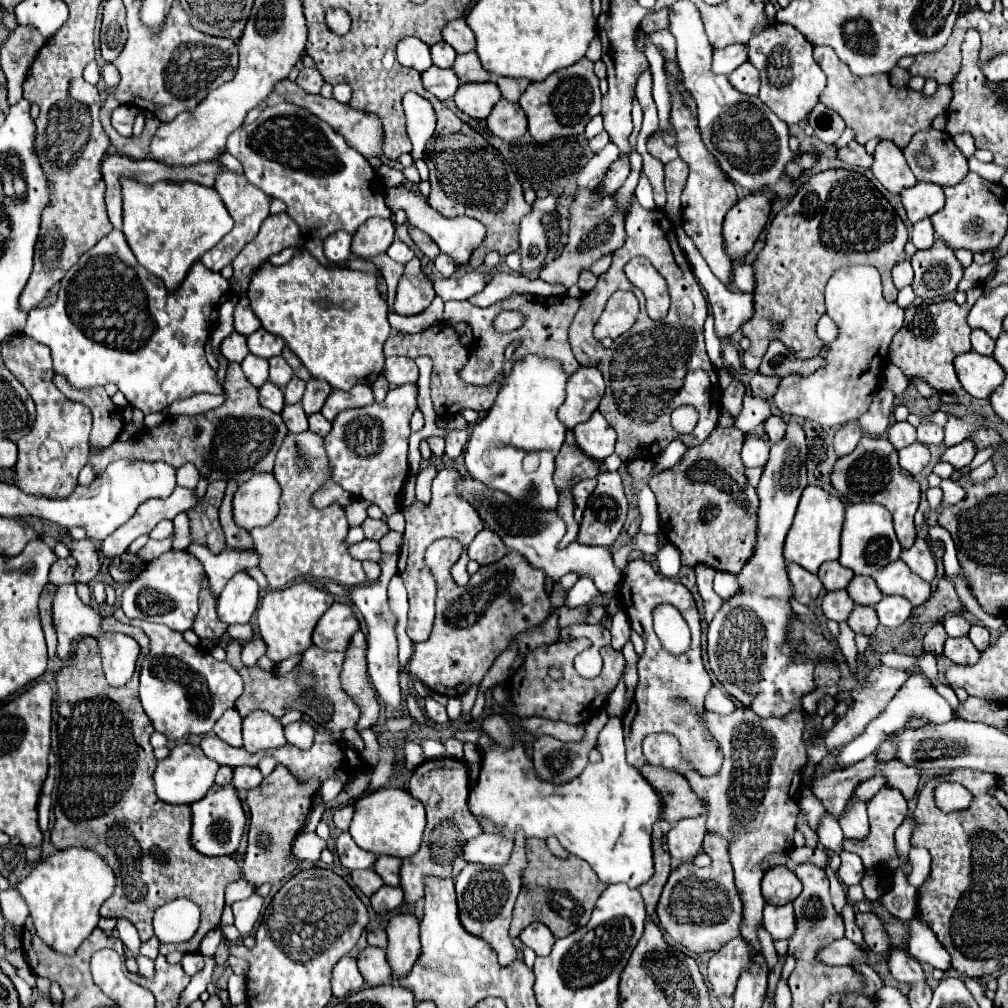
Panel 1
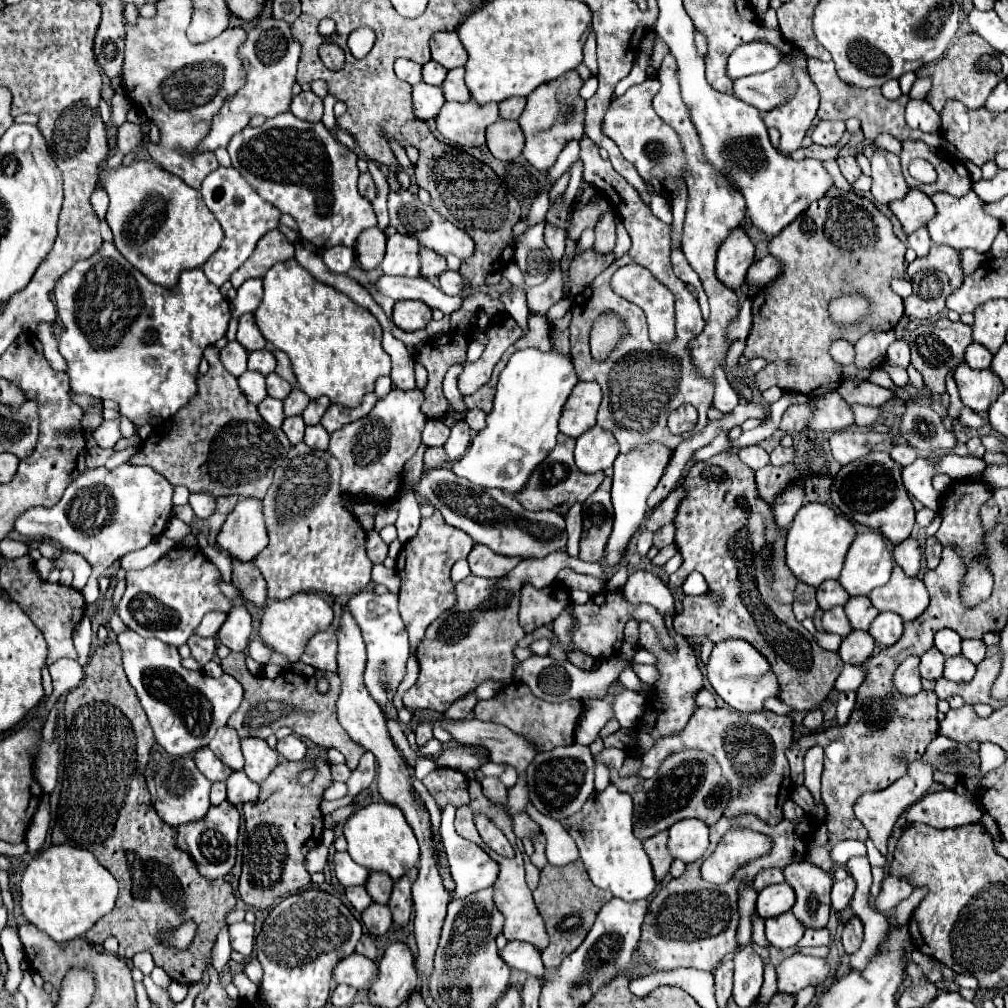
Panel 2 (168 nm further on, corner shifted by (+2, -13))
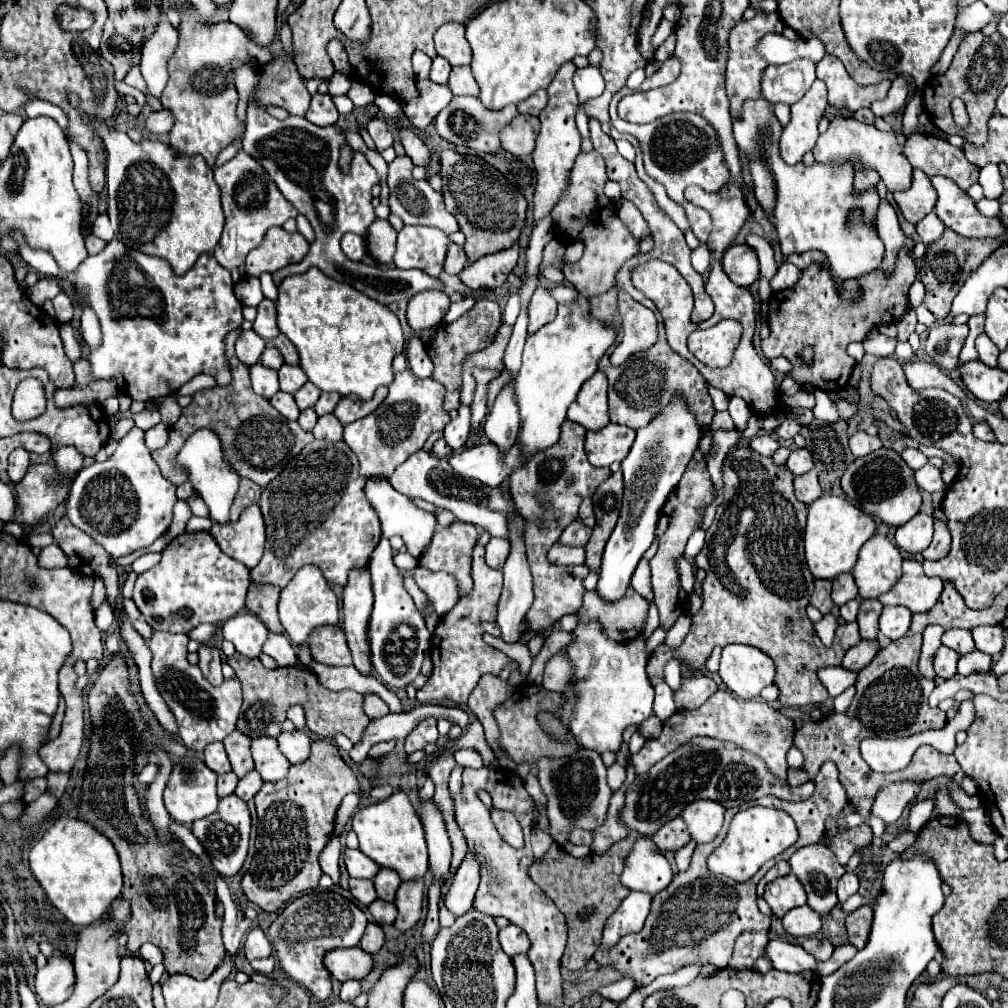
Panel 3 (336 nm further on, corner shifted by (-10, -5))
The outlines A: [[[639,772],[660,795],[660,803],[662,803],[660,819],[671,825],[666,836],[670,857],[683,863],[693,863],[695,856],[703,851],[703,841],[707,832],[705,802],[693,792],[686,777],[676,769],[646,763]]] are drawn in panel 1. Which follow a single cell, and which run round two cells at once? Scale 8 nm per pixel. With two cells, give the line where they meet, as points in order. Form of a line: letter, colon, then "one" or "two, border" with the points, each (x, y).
A: two, border (705, 815), (683, 817), (671, 825)

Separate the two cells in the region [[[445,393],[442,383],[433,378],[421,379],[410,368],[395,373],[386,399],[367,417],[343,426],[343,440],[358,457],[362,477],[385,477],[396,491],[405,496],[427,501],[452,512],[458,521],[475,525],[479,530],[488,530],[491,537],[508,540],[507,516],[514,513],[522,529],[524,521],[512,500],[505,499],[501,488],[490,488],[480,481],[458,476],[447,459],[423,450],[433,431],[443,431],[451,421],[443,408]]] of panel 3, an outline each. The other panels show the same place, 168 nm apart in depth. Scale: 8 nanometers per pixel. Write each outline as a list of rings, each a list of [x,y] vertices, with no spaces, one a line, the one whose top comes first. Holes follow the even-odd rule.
[[[410,368],[395,373],[386,399],[380,406],[359,421],[343,426],[343,440],[358,457],[362,477],[385,477],[402,465],[410,455],[423,450],[433,431],[443,431],[451,421],[443,408],[446,388],[433,378],[421,379]]]
[[[420,450],[410,455],[402,465],[393,469],[392,474],[387,474],[385,479],[405,496],[413,500],[422,499],[437,508],[448,510],[454,514],[456,520],[475,525],[479,530],[488,530],[491,537],[508,540],[507,516],[510,513],[514,513],[518,526],[522,529],[524,527],[524,521],[517,513],[514,503],[505,499],[501,488],[490,488],[480,481],[458,476],[447,459],[438,458],[431,452]]]

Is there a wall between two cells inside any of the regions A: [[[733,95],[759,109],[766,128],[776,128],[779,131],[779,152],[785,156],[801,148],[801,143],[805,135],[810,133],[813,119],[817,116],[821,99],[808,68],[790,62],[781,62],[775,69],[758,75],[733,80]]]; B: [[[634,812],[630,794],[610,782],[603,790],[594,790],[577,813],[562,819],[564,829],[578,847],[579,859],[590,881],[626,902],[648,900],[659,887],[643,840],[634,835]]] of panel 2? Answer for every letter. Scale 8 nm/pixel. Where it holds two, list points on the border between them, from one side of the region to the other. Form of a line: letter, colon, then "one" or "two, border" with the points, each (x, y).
A: two, border (791, 63), (790, 75), (796, 84), (794, 93), (788, 100), (774, 105), (761, 113)
B: one

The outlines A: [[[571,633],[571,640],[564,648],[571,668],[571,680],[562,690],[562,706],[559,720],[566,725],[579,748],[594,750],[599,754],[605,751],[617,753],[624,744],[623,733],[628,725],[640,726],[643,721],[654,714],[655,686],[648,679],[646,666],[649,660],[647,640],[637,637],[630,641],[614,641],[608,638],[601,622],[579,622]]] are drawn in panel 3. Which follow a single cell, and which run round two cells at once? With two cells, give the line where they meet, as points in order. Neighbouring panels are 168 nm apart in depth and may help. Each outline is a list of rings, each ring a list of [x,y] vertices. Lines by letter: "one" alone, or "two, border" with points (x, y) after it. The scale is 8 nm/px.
A: one

